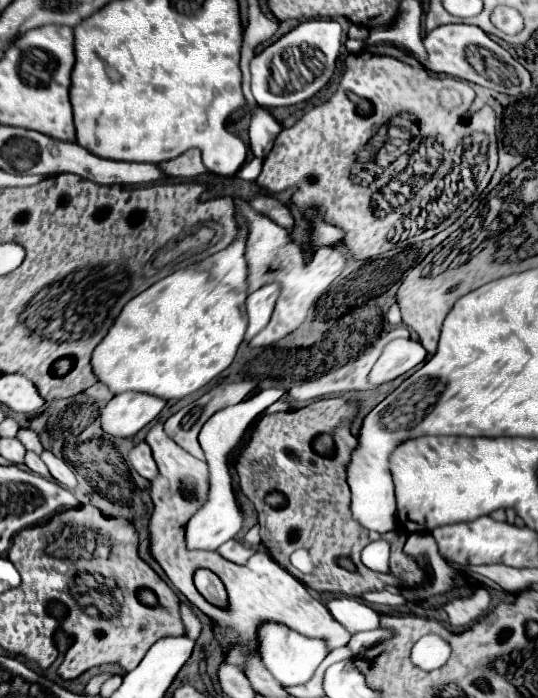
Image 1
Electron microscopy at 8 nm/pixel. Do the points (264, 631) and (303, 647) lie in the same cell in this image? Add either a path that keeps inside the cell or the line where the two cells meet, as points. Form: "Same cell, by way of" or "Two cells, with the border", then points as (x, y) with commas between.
Same cell, by way of (292, 649)

